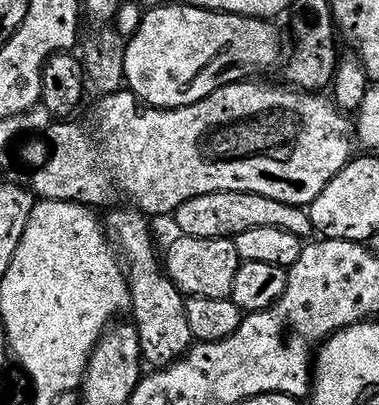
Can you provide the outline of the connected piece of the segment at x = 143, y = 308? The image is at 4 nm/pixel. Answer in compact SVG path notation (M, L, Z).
M137 275L130 288L130 311L136 315L134 324L140 329L143 359L153 360L156 366L167 366L181 359L193 343L184 309L186 297L169 277L167 280L162 275Z

